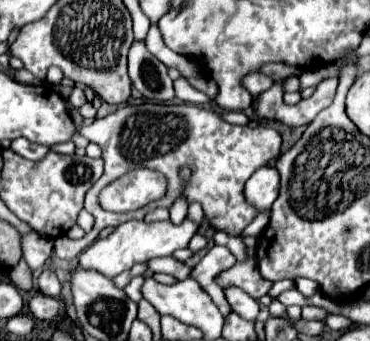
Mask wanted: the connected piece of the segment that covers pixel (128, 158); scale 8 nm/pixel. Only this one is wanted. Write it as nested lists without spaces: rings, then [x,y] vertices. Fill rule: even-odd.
[[[142,103],[142,105],[126,105],[116,109],[114,113],[110,113],[104,119],[96,119],[92,125],[84,125],[80,129],[80,135],[88,139],[96,145],[100,145],[102,149],[102,159],[104,159],[104,175],[92,185],[92,189],[86,193],[86,201],[84,201],[84,209],[90,209],[90,213],[94,215],[96,223],[92,227],[90,233],[86,233],[82,239],[74,241],[74,239],[56,239],[54,249],[56,255],[60,259],[76,259],[88,245],[92,245],[98,239],[98,233],[104,227],[118,227],[124,221],[130,219],[144,219],[144,215],[156,207],[170,207],[172,199],[176,199],[176,195],[180,195],[180,167],[188,167],[192,171],[192,179],[188,179],[188,183],[184,183],[184,195],[188,195],[188,203],[200,203],[204,209],[204,217],[208,219],[212,229],[218,231],[226,231],[228,235],[240,237],[242,231],[246,229],[248,223],[252,223],[252,219],[256,217],[256,211],[252,211],[252,205],[244,199],[244,183],[250,179],[250,175],[260,167],[266,165],[270,159],[276,159],[280,155],[280,145],[282,139],[278,135],[278,131],[274,131],[272,127],[266,125],[256,125],[256,127],[248,127],[248,125],[232,125],[228,121],[224,121],[220,117],[220,113],[210,111],[210,109],[202,109],[198,105],[190,105],[190,103],[182,103],[182,105],[164,105],[164,103]],[[138,167],[152,167],[158,169],[160,173],[166,175],[168,179],[168,193],[160,199],[154,201],[152,207],[146,209],[138,209],[132,213],[108,213],[98,205],[98,193],[102,187],[106,187],[110,181],[122,177],[124,173],[138,169]]]

